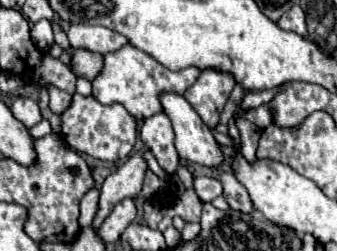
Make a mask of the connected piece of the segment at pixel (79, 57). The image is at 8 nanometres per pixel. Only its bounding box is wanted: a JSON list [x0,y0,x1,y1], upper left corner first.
[70,48,104,82]

